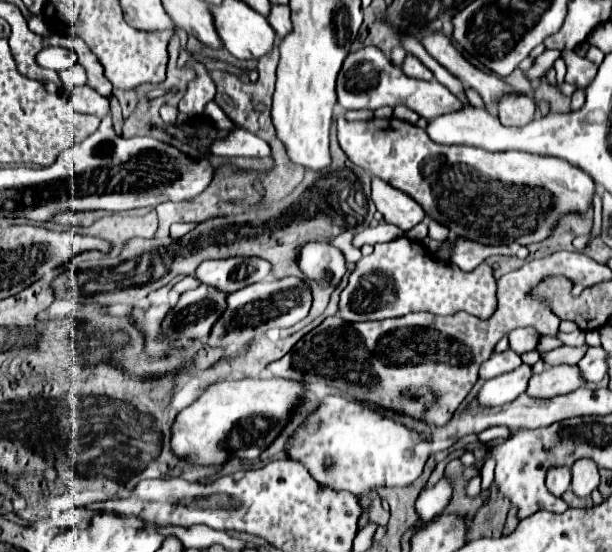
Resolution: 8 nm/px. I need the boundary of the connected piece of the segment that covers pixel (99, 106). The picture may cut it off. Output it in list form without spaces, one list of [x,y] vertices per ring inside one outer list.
[[[76,87],[70,91],[70,103],[78,113],[90,113],[98,119],[104,119],[110,113],[110,101],[108,97],[102,97],[90,87]]]

